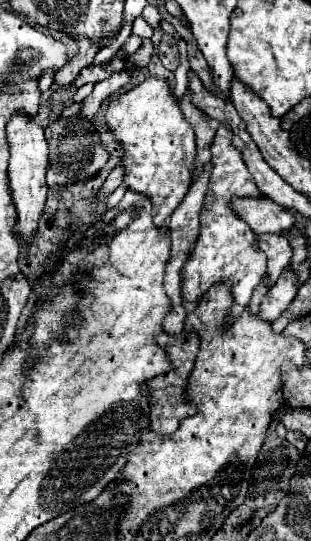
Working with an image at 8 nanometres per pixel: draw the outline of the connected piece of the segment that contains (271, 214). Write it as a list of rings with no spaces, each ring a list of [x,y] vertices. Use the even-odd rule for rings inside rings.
[[[233,197],[233,213],[243,219],[255,235],[261,233],[283,233],[293,229],[295,215],[289,209],[283,209],[275,201],[261,197]]]

